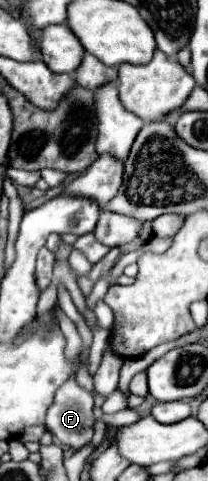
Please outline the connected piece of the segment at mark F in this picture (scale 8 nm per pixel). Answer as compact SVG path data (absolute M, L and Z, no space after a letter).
M69 379L55 395L53 405L47 411L45 427L67 447L81 449L93 437L93 397L79 387L75 379Z

